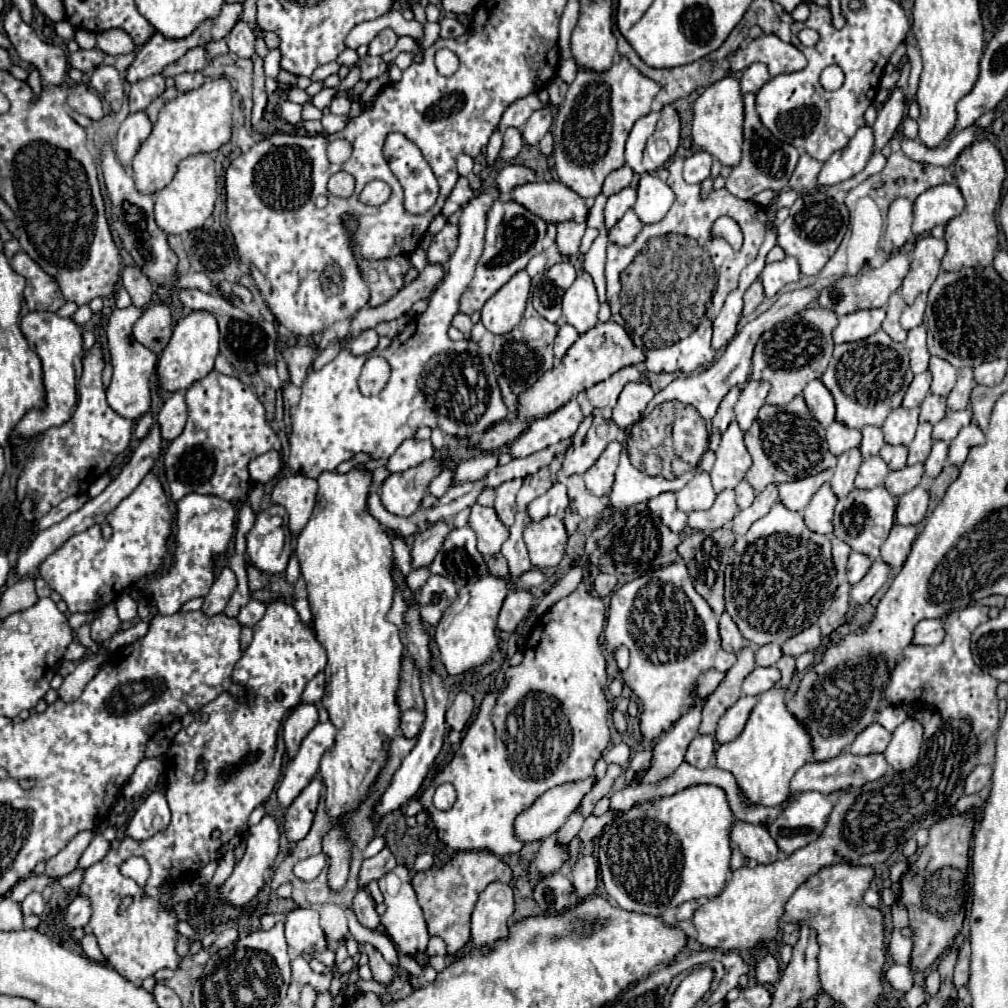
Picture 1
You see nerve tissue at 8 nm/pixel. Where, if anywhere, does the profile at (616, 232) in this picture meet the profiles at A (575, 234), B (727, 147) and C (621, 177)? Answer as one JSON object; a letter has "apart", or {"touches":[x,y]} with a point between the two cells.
{"A":"apart","B":"apart","C":"apart"}

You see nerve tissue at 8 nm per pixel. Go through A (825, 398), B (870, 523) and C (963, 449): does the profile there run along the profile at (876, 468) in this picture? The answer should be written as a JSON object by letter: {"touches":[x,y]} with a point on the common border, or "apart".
{"A":"apart","B":{"touches":[869,488]},"C":"apart"}

